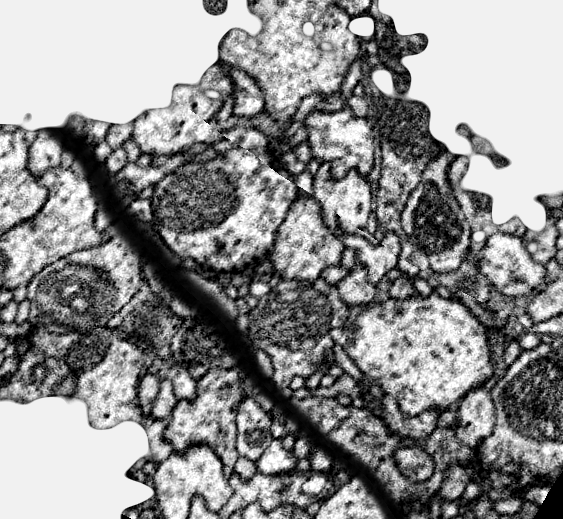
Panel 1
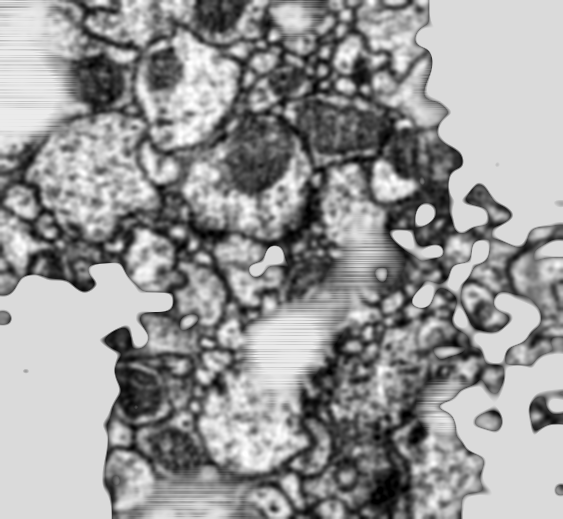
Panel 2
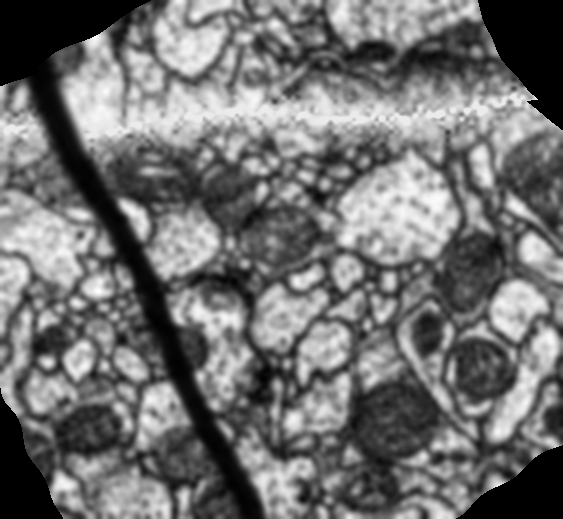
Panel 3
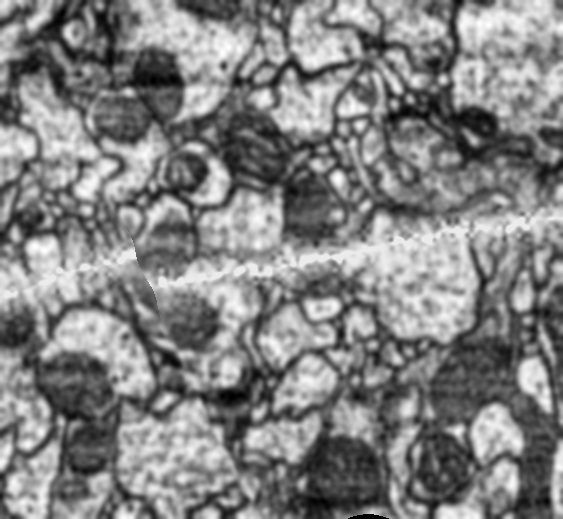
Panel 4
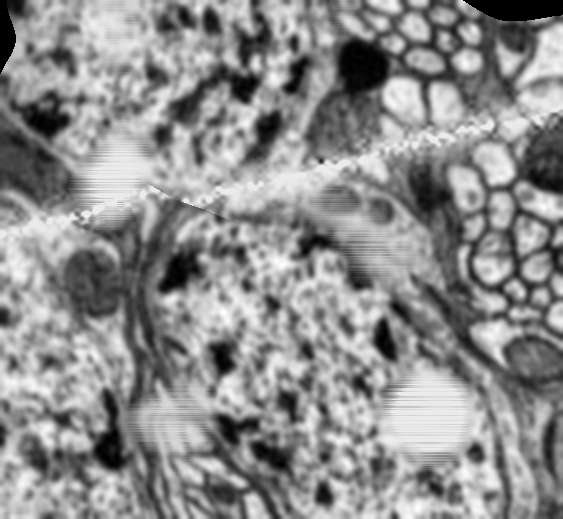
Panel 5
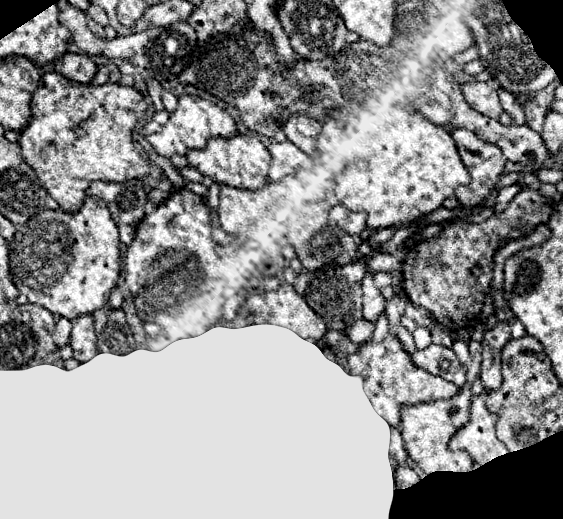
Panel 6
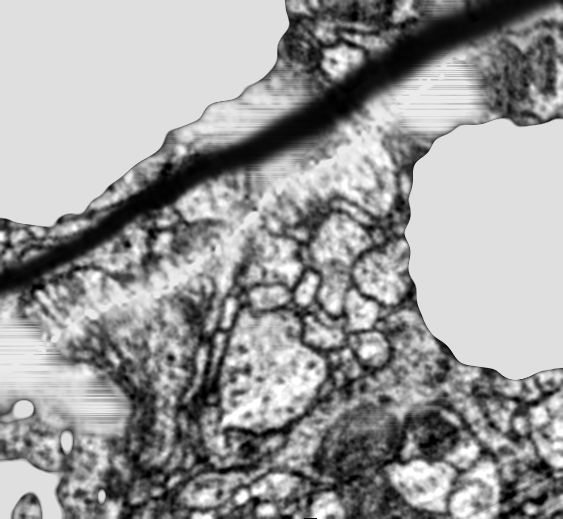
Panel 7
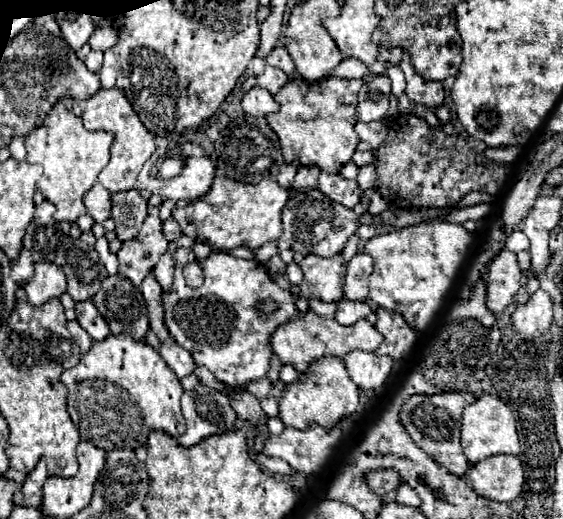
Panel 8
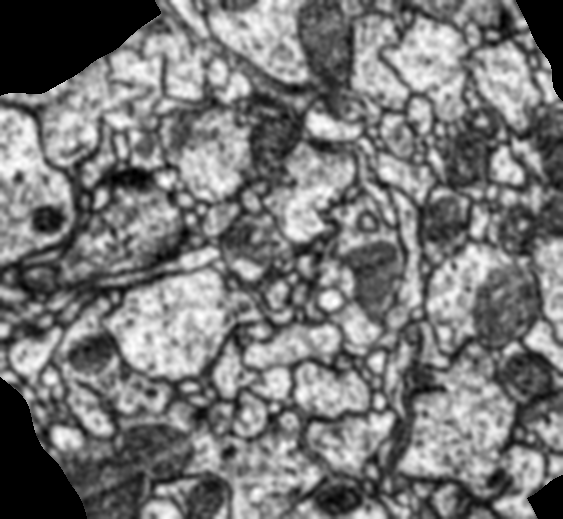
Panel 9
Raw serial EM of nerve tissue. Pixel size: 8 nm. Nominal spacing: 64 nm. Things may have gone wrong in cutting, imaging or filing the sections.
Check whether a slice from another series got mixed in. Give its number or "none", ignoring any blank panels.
5

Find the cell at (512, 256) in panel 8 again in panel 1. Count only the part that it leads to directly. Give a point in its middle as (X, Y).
(475, 419)

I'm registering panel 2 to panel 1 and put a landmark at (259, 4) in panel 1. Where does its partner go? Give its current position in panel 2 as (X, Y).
(81, 126)

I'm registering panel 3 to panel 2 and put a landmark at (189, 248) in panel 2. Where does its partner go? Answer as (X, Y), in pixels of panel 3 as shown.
(282, 375)

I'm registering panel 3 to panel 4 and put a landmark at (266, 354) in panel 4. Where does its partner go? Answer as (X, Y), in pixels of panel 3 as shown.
(271, 344)

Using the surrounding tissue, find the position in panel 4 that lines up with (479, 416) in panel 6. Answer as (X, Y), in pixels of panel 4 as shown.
(366, 31)

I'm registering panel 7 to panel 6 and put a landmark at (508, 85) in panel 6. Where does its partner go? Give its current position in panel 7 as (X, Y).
(263, 517)

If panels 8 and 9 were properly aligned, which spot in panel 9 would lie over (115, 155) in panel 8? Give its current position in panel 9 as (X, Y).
(386, 77)

